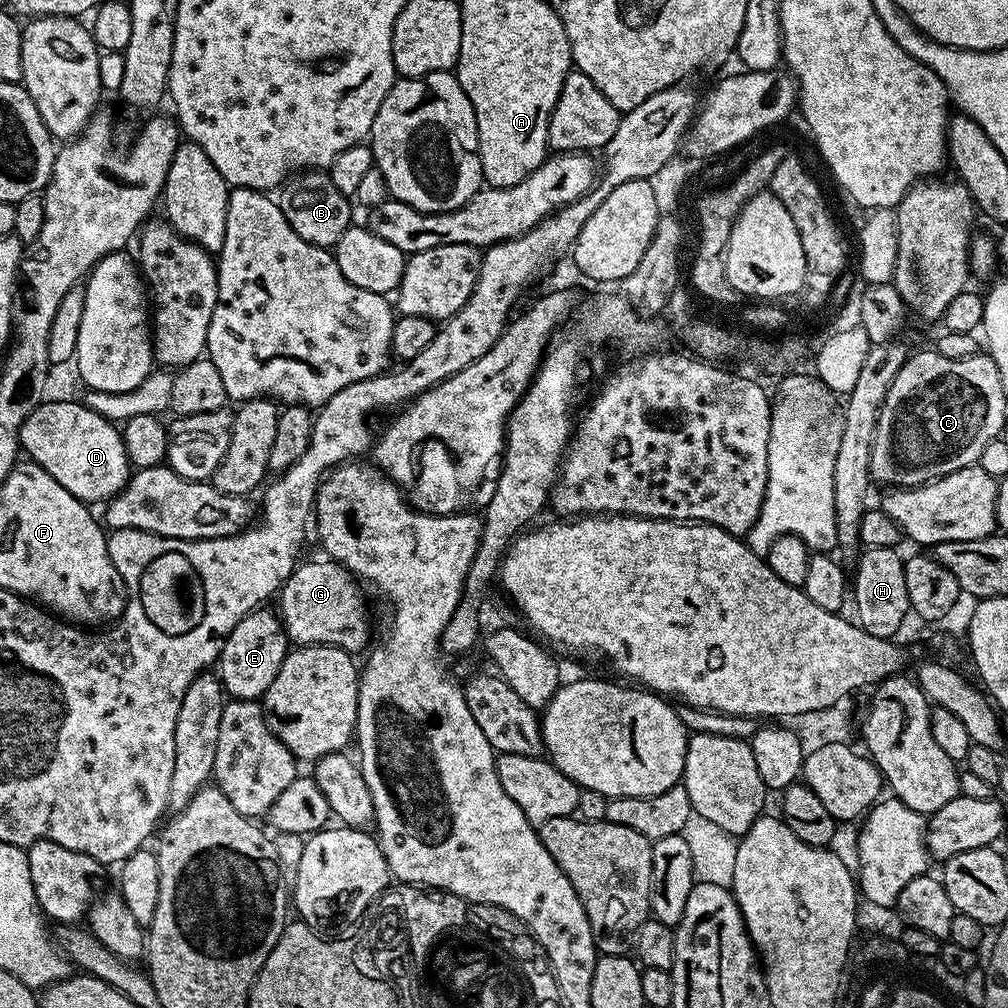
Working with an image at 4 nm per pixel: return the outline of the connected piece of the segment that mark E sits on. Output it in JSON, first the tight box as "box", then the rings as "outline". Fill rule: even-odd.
{"box":[218,606,290,701],"outline":[[[261,606],[249,612],[224,640],[218,661],[218,675],[224,691],[233,700],[259,701],[274,682],[282,662],[290,651],[290,641],[284,632],[284,622],[271,607]]]}

